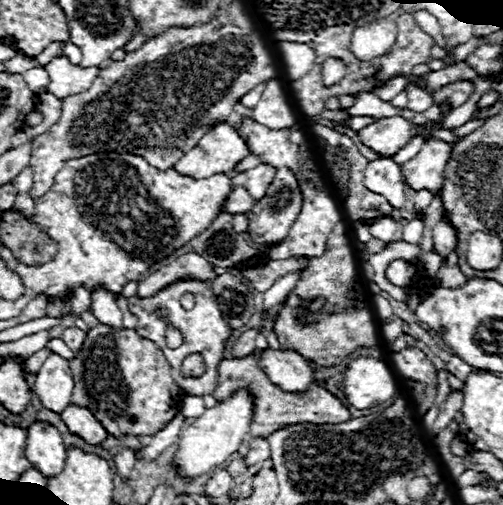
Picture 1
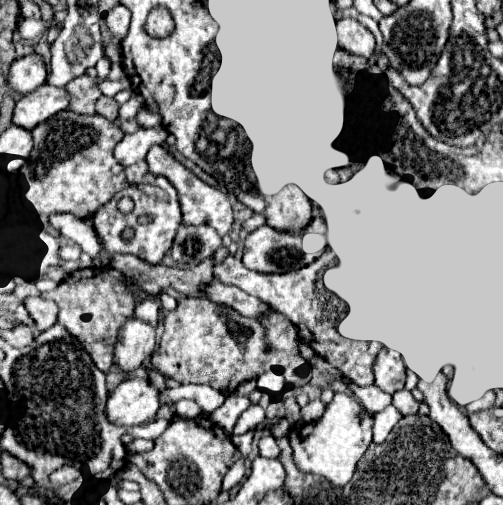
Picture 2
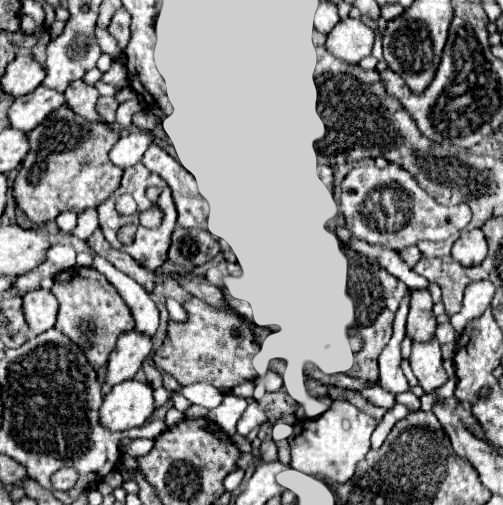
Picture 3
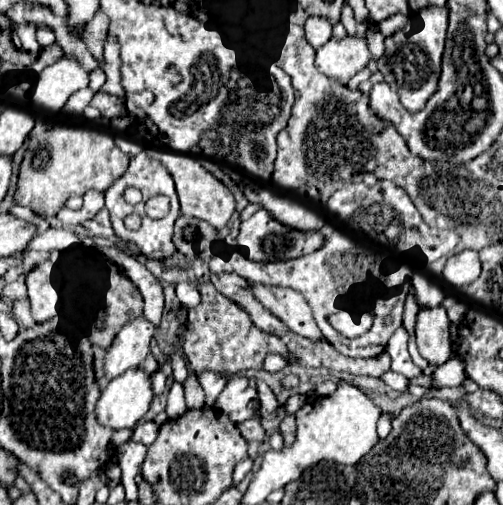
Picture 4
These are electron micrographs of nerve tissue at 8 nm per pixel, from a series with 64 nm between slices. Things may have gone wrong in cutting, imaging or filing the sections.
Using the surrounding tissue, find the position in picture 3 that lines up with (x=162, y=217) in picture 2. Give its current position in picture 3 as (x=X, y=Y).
(x=162, y=217)

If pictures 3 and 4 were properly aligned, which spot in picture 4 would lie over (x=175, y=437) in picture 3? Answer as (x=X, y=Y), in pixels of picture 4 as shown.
(x=180, y=426)

